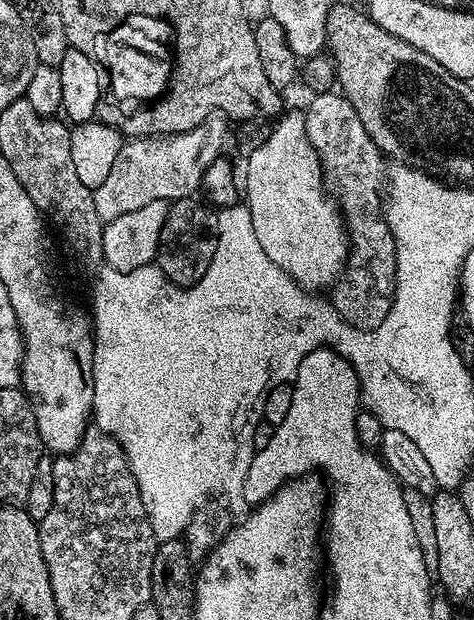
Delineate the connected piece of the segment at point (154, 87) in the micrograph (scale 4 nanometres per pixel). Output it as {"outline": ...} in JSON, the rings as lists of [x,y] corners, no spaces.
{"outline":[[[129,16],[114,30],[110,30],[102,40],[108,53],[102,59],[106,80],[112,83],[112,92],[120,100],[144,100],[152,102],[168,91],[174,71],[174,53],[170,47],[170,25],[167,20],[155,16]]]}

